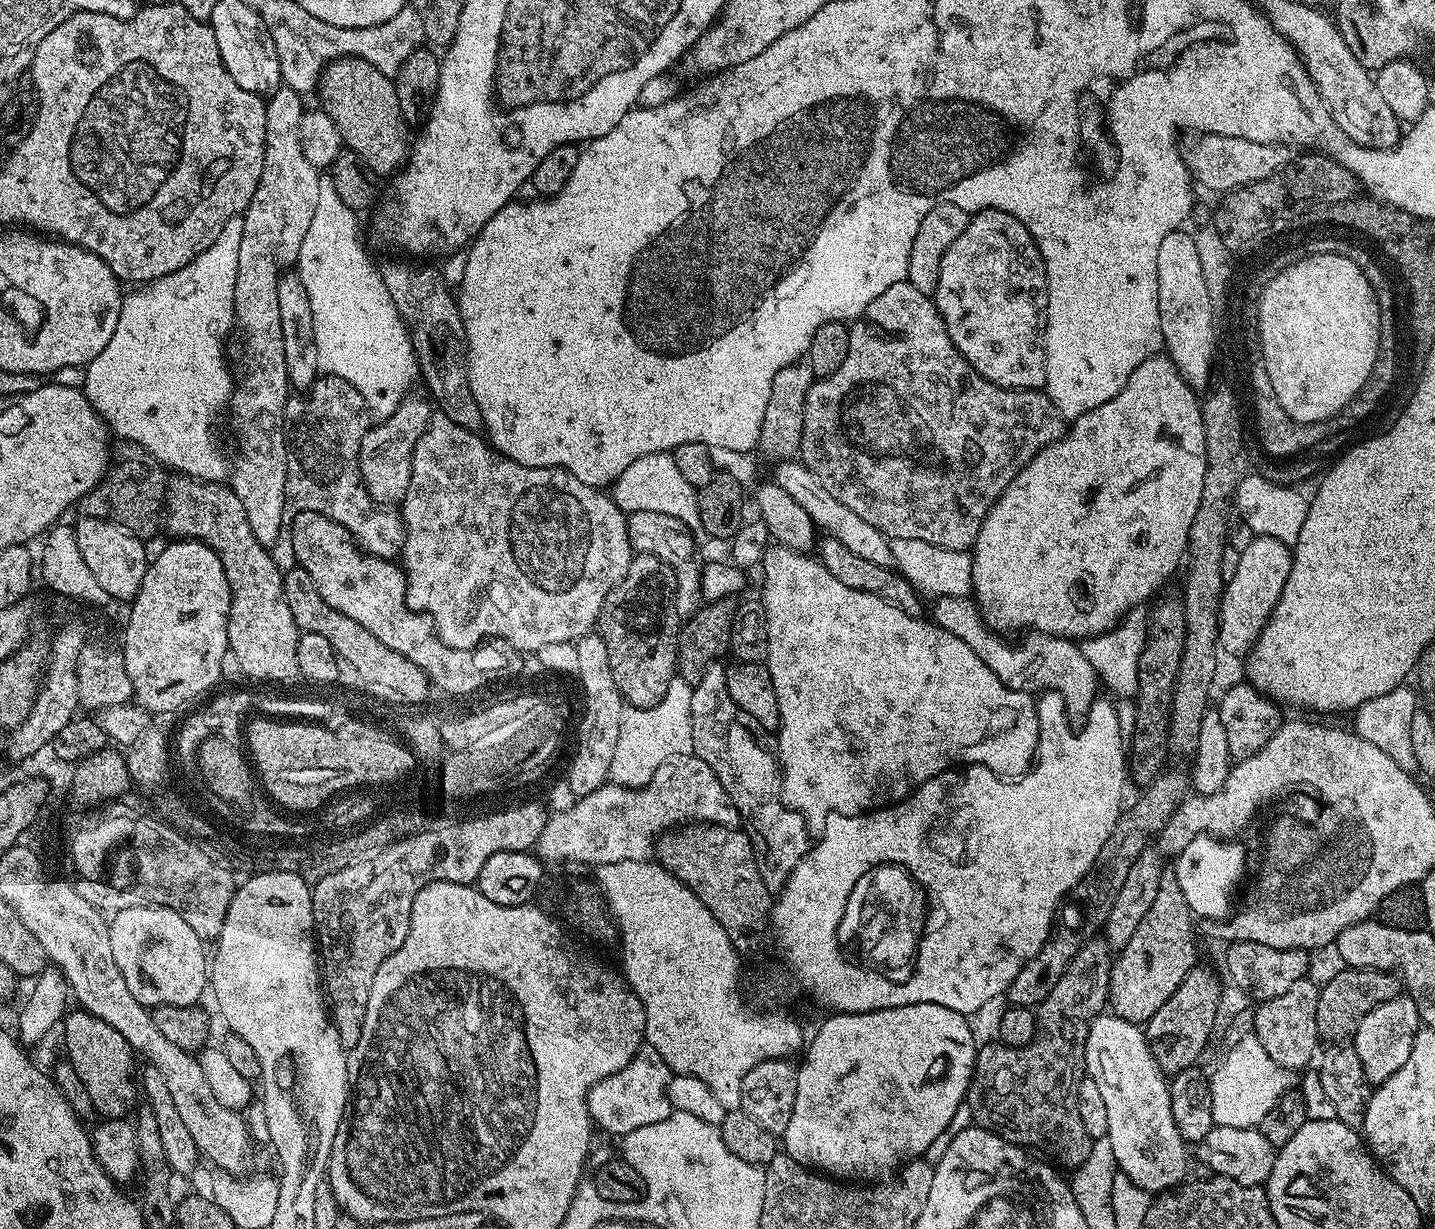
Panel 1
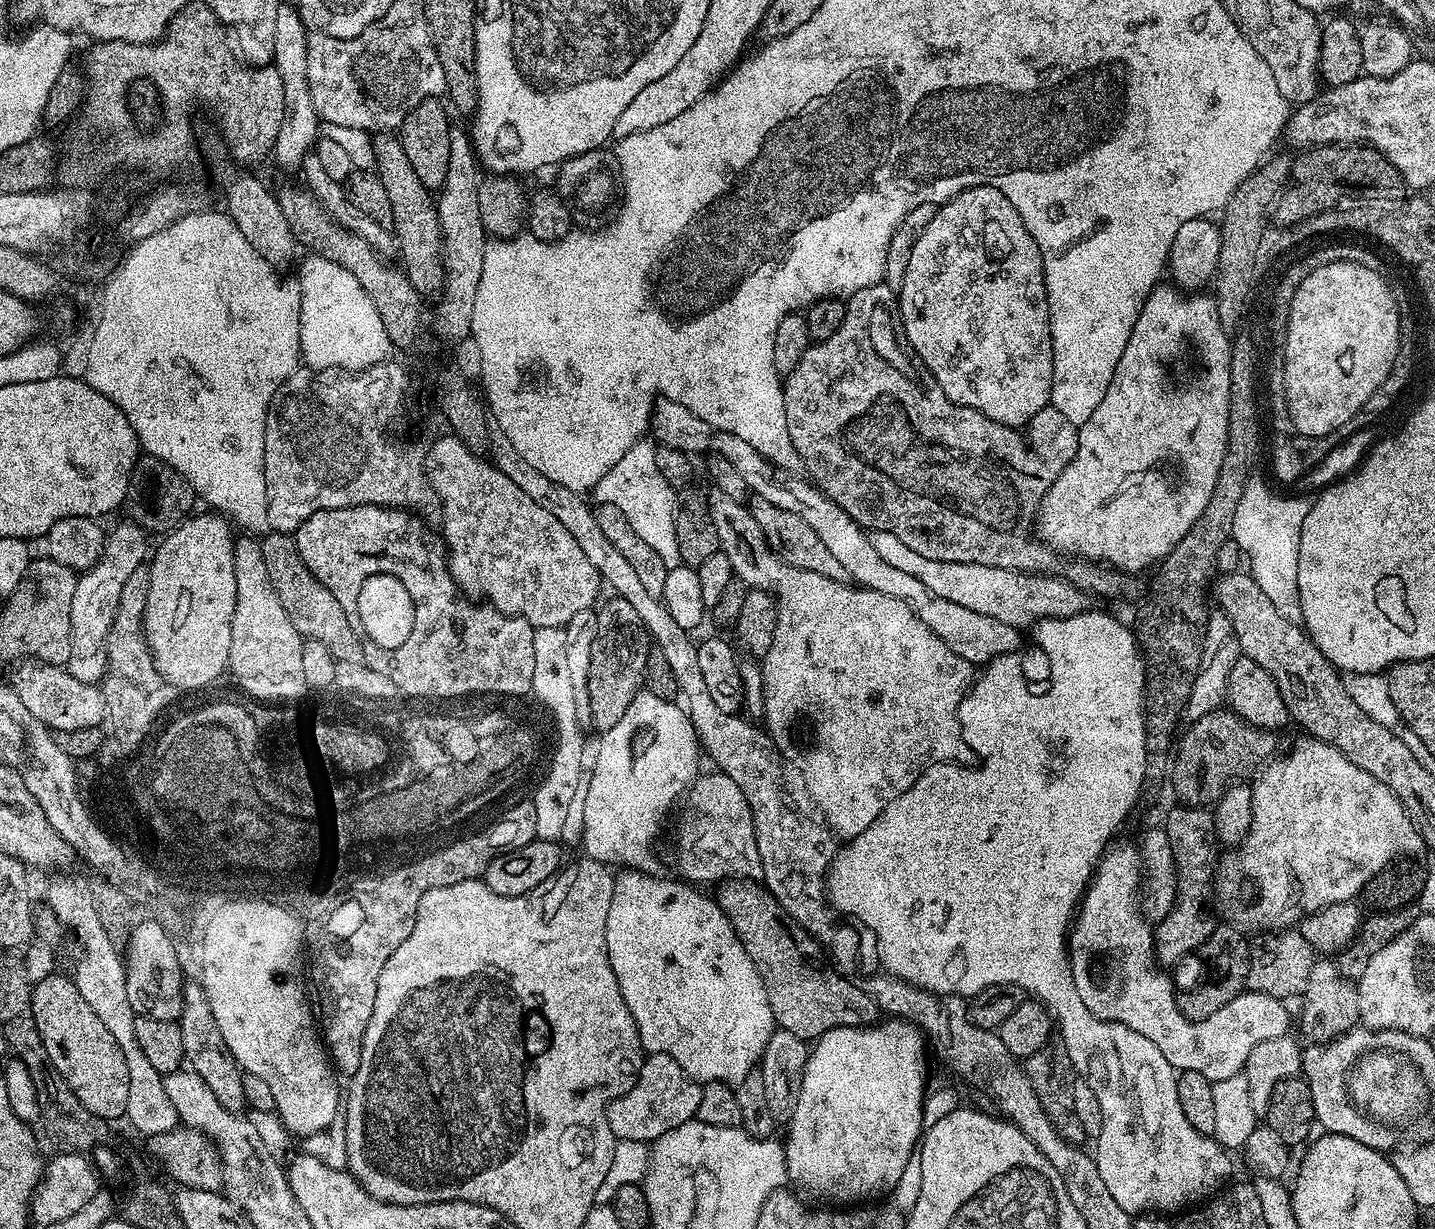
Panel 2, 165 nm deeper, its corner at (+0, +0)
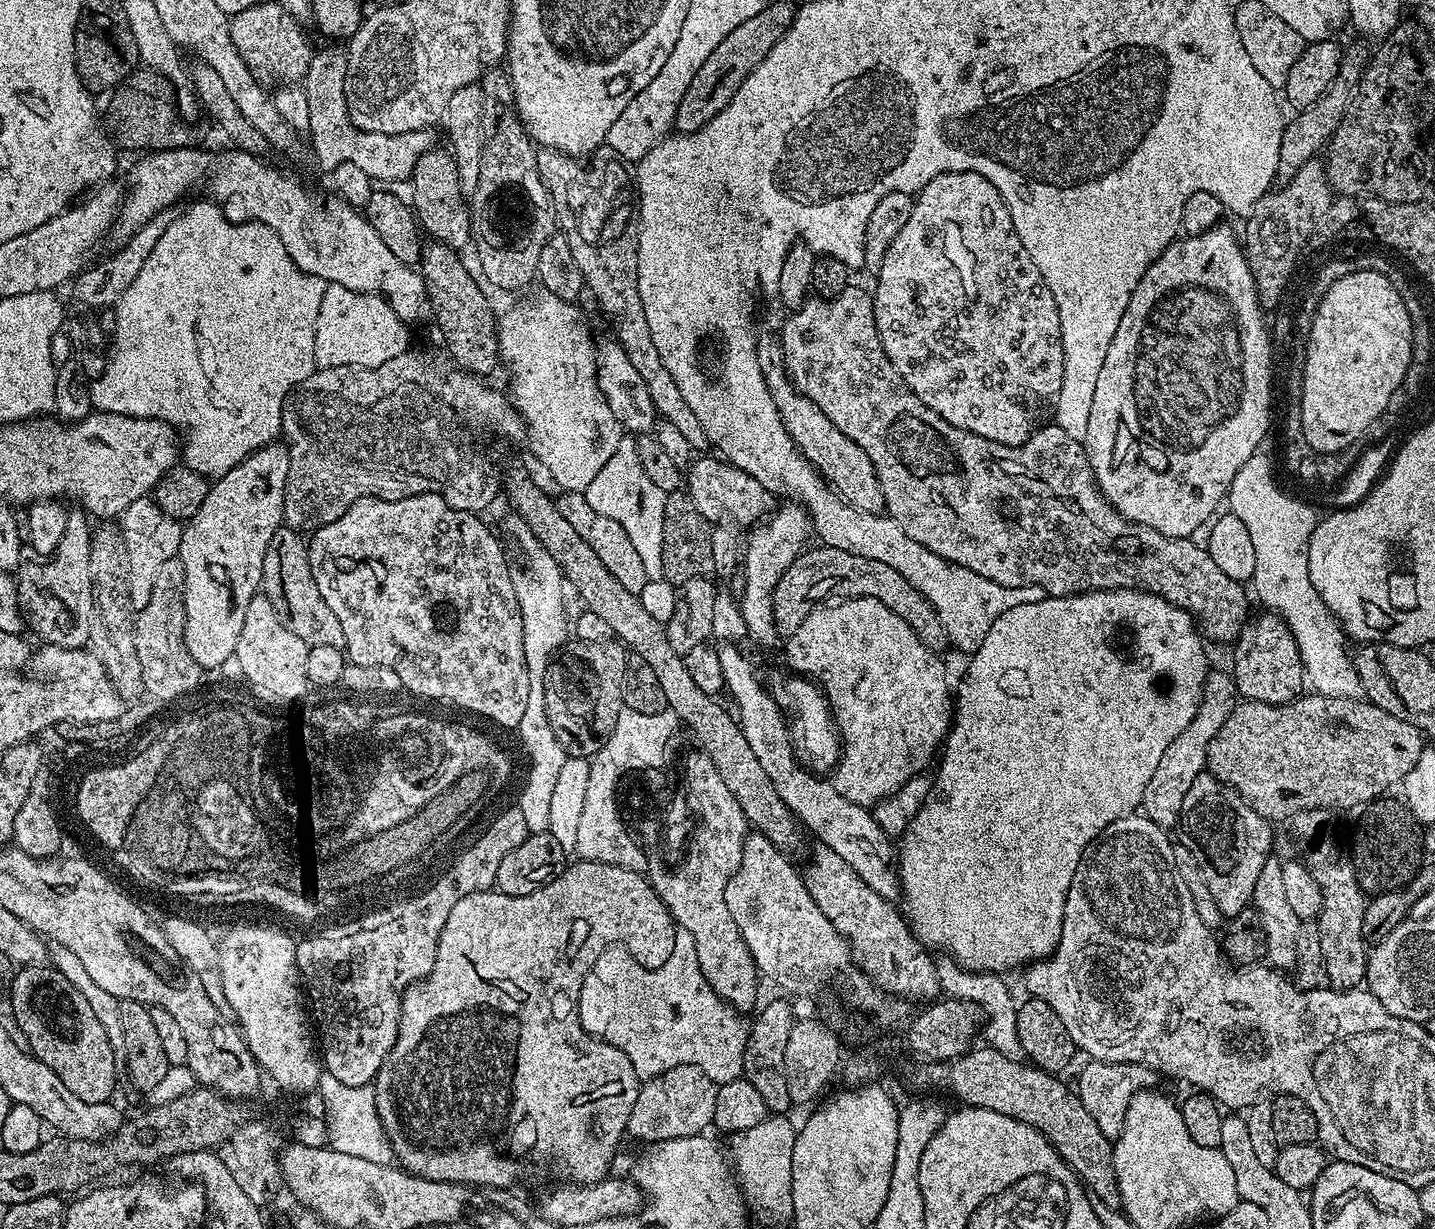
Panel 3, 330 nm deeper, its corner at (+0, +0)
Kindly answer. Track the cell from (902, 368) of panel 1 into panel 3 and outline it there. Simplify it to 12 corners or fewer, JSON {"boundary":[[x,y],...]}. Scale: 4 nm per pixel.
{"boundary":[[872,292],[778,332],[914,542],[998,586],[1137,588],[1231,645],[1245,585],[1120,516],[1054,422],[1011,448],[894,370]]}

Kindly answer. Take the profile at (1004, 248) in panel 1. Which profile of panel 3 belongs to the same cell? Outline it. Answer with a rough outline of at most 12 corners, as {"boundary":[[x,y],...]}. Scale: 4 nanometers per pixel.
{"boundary":[[977,172],[915,193],[872,292],[906,386],[1026,443],[1062,330]]}

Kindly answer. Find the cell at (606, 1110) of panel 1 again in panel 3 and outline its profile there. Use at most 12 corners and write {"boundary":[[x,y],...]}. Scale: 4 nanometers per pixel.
{"boundary":[[698,1066],[645,1079],[626,1132],[686,1140],[712,1128],[718,1085]]}

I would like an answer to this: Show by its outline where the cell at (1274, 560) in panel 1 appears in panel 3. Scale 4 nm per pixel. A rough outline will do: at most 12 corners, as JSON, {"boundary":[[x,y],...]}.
{"boundary":[[1211,669],[1190,726],[1146,782],[1143,815],[1179,823],[1205,771],[1209,744],[1232,711],[1235,681]]}

